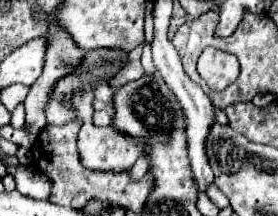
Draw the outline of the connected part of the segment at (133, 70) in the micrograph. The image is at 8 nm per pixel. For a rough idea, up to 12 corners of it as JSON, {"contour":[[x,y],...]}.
{"contour":[[142,46],[130,52],[128,64],[110,80],[110,86],[122,86],[138,80],[144,70],[140,64]]}

